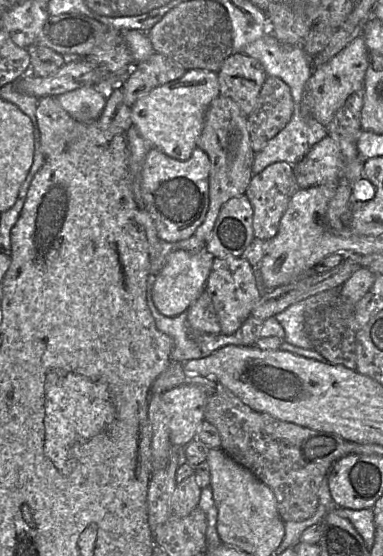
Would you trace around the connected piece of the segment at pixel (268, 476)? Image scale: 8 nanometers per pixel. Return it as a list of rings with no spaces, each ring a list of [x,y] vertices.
[[[179,362],[169,363],[153,383],[151,393],[163,394],[187,384],[198,386],[204,392],[204,420],[218,430],[220,448],[272,490],[281,519],[298,522],[309,518],[317,509],[321,481],[336,460],[351,454],[351,442],[333,433],[280,421],[254,411],[216,380],[200,375],[188,376]]]

